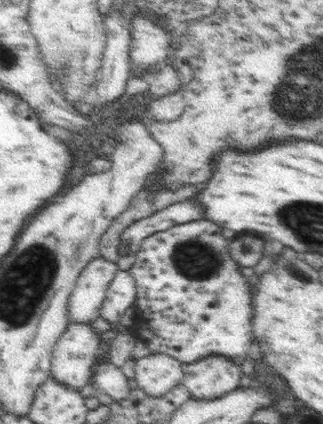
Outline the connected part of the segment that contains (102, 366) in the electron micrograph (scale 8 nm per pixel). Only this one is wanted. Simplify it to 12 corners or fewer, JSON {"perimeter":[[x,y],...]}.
{"perimeter":[[94,367],[92,382],[114,401],[131,391],[121,367]]}

